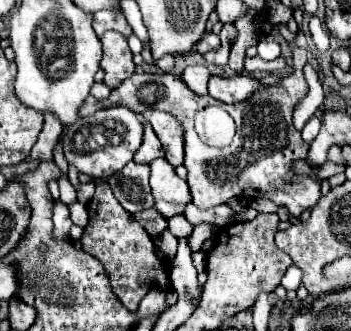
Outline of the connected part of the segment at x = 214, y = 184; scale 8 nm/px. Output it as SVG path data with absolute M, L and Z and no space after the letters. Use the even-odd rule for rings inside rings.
M295 48L292 59L293 73L289 77L283 77L269 87L261 87L261 91L255 91L249 99L245 99L245 103L225 105L211 95L201 97L173 73L135 73L113 89L103 101L97 101L93 95L89 95L89 99L81 105L81 117L93 115L97 109L117 105L125 105L135 113L143 113L149 107L167 111L183 125L183 165L187 167L187 183L197 207L209 209L227 203L231 197L245 197L248 200L265 198L285 205L289 213L299 217L305 209L317 205L321 197L321 183L315 175L293 171L293 163L307 161L309 151L309 145L301 139L301 133L291 121L295 103L307 95L307 81L303 77L307 51ZM211 157L217 157L213 167Z

